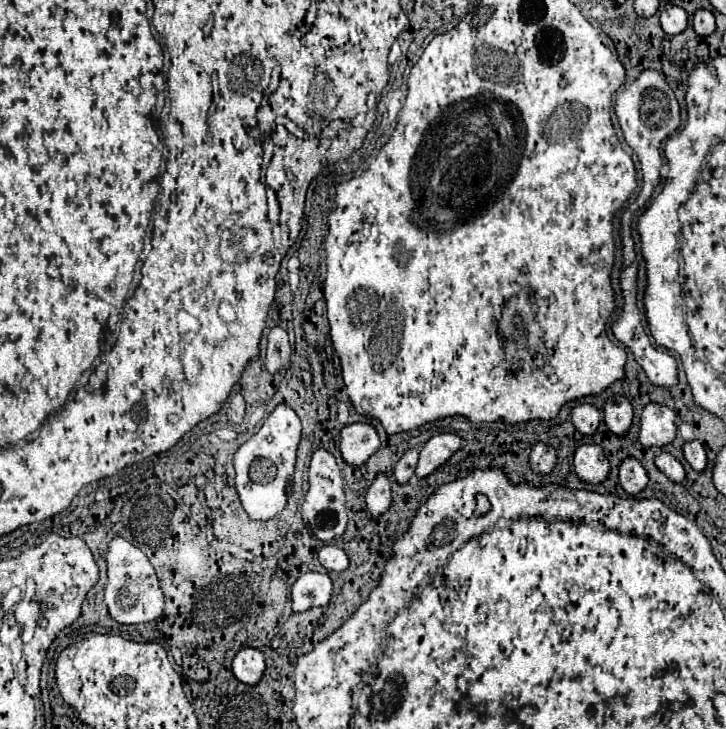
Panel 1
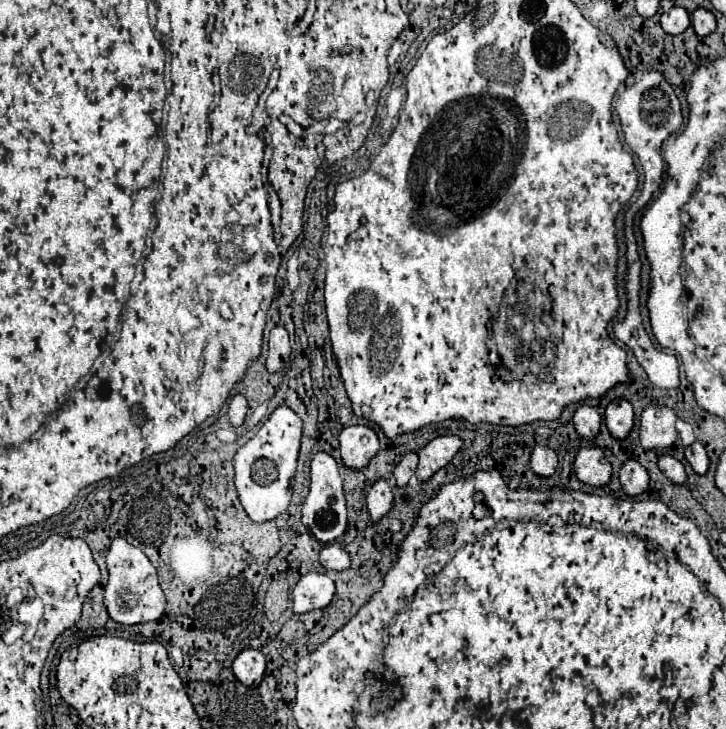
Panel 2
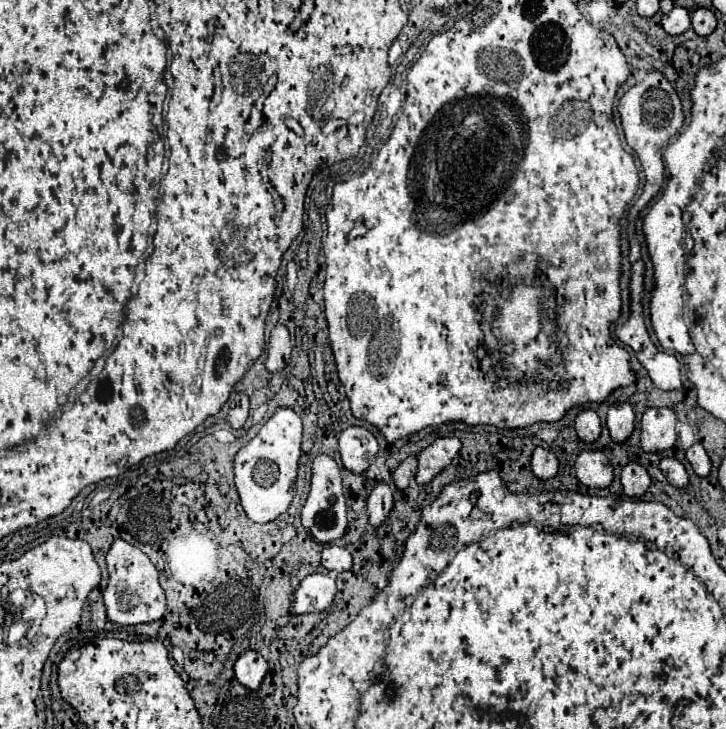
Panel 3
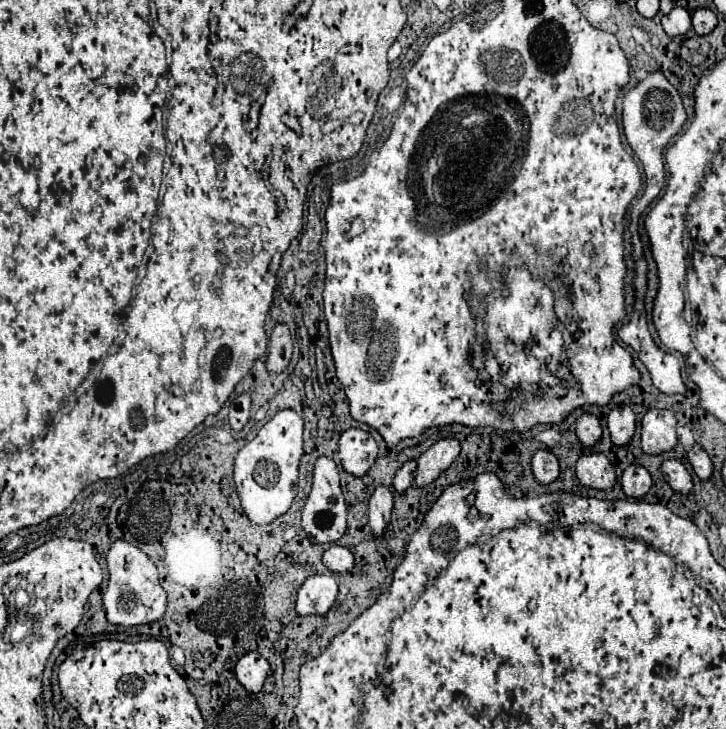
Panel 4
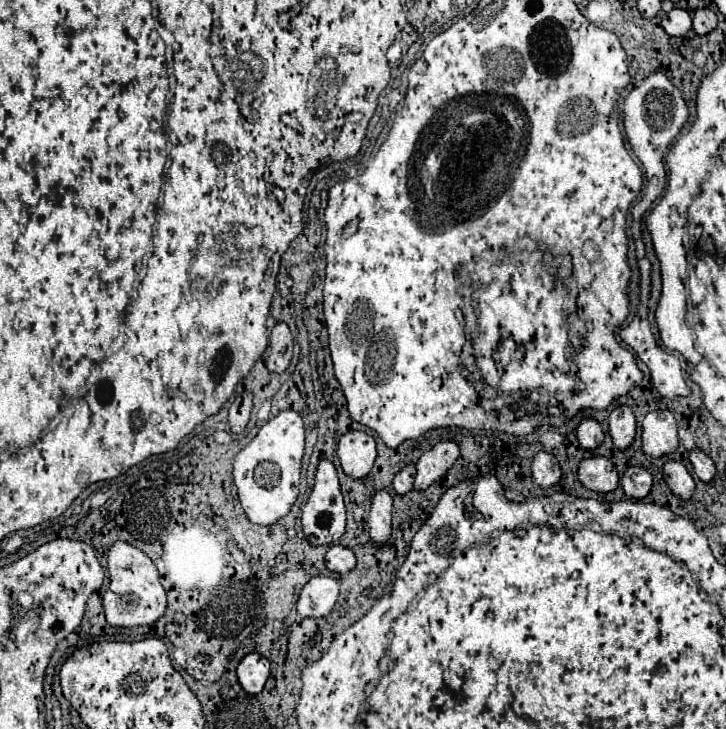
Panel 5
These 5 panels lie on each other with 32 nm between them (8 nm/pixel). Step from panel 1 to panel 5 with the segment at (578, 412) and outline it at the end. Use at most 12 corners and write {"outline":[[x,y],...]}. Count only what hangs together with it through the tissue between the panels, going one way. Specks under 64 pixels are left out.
{"outline":[[582,418],[576,436],[584,450],[594,450],[604,432],[594,418]]}

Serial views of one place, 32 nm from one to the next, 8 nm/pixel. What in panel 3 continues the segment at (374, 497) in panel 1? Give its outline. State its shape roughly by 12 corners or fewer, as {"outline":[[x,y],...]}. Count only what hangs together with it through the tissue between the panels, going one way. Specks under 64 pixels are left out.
{"outline":[[378,482],[368,496],[372,526],[380,526],[392,508],[392,490]]}

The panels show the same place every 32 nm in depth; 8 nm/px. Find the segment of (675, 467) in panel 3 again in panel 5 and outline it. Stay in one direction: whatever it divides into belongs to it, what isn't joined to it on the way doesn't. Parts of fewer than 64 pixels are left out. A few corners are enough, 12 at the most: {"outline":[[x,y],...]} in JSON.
{"outline":[[682,462],[664,464],[666,484],[682,500],[694,492],[694,480]]}

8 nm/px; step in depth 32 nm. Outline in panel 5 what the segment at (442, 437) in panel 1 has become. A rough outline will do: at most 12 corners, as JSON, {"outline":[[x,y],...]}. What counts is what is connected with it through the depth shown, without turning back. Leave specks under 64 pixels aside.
{"outline":[[442,440],[416,464],[414,488],[424,490],[460,456],[454,440]]}

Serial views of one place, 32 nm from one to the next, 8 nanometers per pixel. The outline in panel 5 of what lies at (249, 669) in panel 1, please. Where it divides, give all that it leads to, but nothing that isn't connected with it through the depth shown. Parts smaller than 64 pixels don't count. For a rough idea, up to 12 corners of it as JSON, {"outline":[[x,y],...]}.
{"outline":[[258,652],[240,660],[238,682],[248,694],[262,692],[270,662]]}

